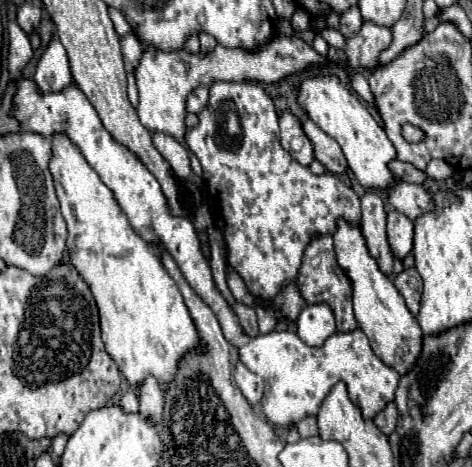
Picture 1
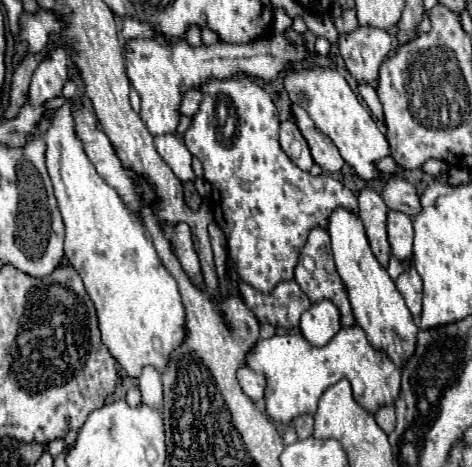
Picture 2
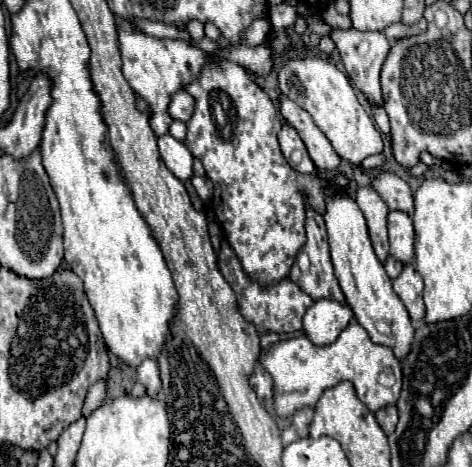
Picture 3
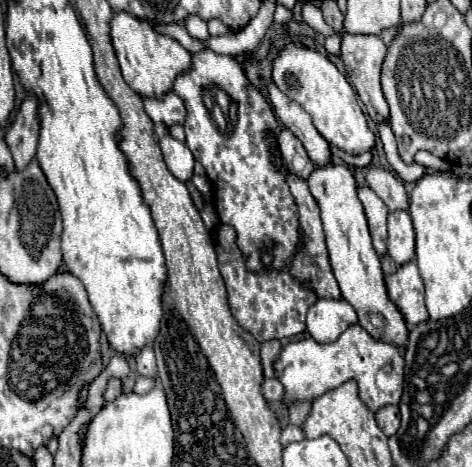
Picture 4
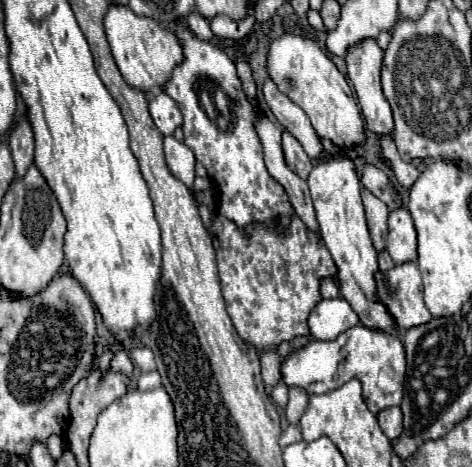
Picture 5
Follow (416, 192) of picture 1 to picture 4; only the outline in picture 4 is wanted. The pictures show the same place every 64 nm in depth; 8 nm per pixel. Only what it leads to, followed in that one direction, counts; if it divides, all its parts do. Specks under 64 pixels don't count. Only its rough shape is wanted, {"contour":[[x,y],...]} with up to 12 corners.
{"contour":[[368,166],[366,184],[390,210],[408,210],[404,182]]}

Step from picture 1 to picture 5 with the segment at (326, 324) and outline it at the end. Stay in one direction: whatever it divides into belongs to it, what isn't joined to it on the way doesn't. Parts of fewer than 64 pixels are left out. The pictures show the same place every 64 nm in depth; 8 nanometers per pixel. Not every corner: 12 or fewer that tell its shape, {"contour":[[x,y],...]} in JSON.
{"contour":[[342,296],[322,300],[308,318],[316,340],[334,340],[358,324]]}

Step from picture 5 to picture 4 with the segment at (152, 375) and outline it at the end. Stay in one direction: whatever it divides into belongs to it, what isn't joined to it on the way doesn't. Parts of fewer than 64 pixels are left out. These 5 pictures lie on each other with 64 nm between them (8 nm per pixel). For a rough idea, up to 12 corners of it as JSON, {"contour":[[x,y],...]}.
{"contour":[[138,376],[134,392],[150,392],[158,384],[158,378]]}

